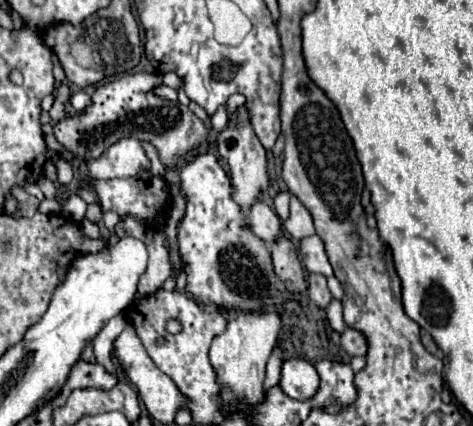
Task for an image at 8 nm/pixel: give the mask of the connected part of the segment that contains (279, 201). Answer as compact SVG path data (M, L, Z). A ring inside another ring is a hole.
M280 192L276 198L274 198L274 208L276 208L276 212L278 212L278 216L280 216L280 220L282 222L286 222L288 220L288 198L290 198L290 192Z

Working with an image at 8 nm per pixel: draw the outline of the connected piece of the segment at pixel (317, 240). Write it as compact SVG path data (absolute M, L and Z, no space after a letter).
M312 234L300 240L300 258L308 272L332 276L332 266L326 256L326 244L318 234Z

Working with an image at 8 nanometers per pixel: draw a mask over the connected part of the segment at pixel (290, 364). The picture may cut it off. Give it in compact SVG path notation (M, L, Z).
M290 358L282 366L280 388L290 398L306 402L320 388L320 376L318 376L316 368L310 362L306 362L302 358Z

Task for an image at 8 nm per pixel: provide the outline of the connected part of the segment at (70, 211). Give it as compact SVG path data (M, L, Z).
M72 195L68 198L68 202L62 206L62 216L68 218L68 220L74 220L74 222L80 222L86 214L86 202L78 196Z

